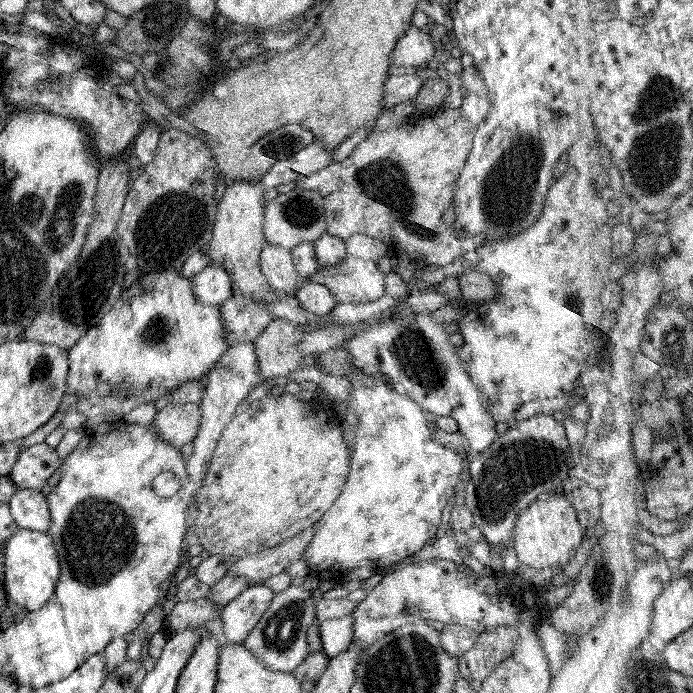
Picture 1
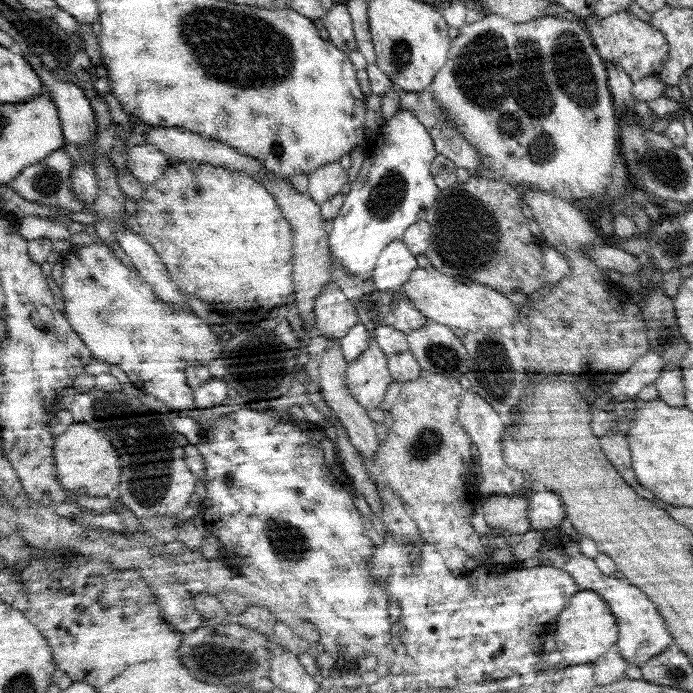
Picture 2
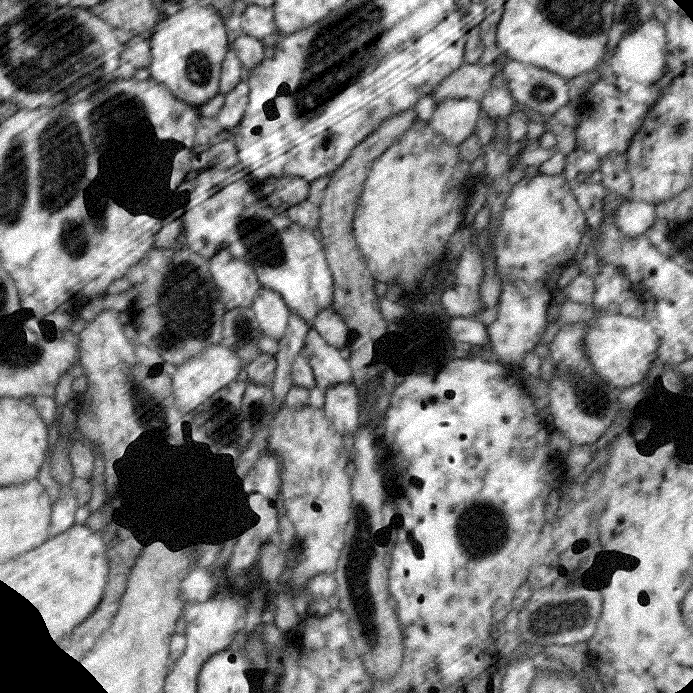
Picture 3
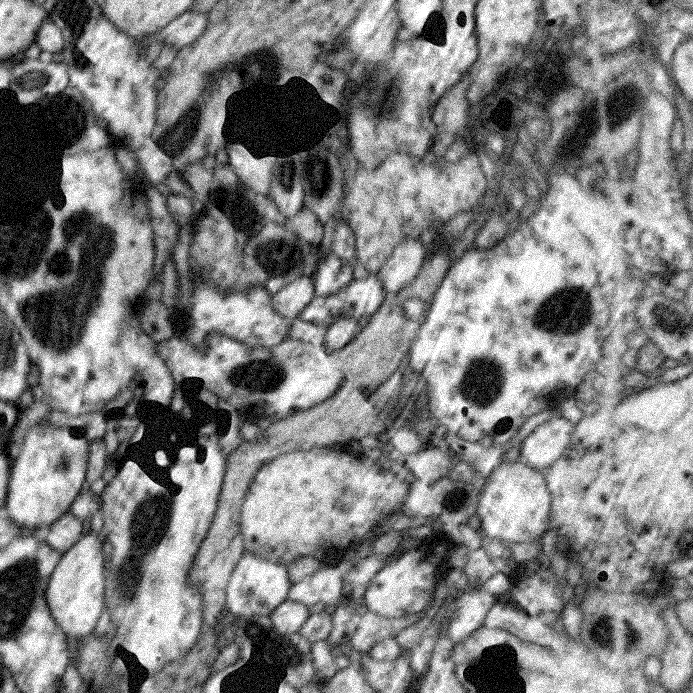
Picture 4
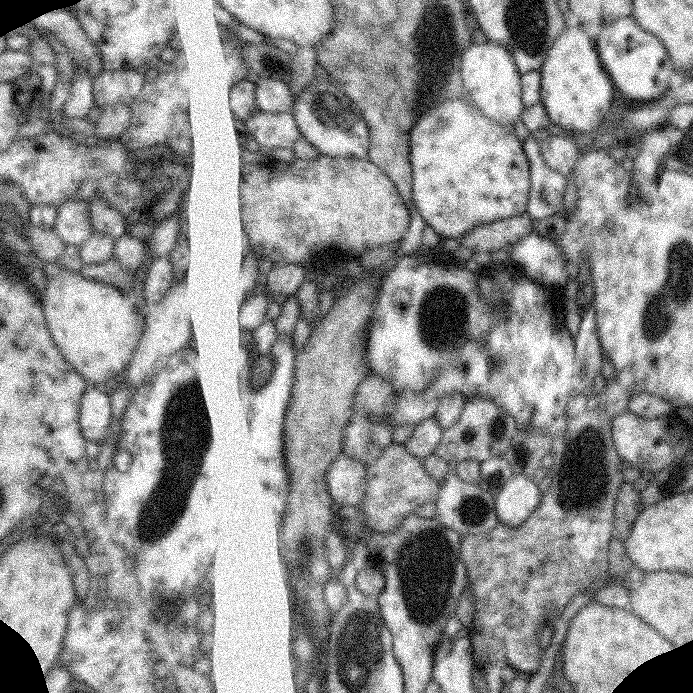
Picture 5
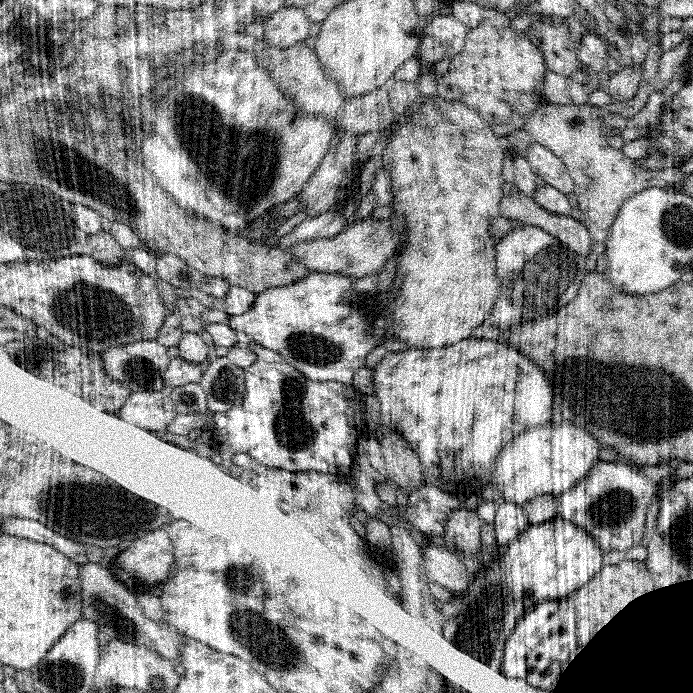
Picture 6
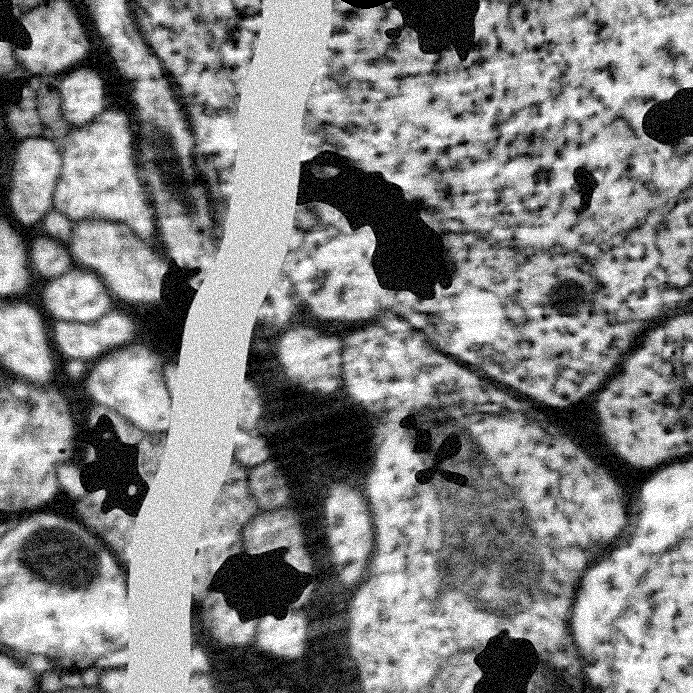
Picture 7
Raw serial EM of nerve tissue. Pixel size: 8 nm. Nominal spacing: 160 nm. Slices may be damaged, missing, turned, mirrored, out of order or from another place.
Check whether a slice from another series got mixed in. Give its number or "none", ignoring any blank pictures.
7

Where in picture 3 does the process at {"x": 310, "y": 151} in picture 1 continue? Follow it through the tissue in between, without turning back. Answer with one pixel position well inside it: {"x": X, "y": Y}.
{"x": 235, "y": 605}

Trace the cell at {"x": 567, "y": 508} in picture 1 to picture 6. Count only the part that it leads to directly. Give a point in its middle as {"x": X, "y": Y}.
{"x": 368, "y": 39}

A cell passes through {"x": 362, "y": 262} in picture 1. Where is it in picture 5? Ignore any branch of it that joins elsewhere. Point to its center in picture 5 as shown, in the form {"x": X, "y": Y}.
{"x": 346, "y": 486}

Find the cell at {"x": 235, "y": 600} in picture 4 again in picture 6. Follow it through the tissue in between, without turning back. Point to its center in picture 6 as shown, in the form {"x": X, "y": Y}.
{"x": 534, "y": 275}

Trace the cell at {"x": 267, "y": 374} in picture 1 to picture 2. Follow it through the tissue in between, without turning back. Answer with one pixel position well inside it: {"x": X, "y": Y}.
{"x": 336, "y": 316}

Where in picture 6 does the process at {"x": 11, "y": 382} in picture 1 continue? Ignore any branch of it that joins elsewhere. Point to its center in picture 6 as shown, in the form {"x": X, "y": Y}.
{"x": 554, "y": 559}

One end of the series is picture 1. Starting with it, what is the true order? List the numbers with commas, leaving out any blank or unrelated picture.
1, 2, 3, 4, 5, 6

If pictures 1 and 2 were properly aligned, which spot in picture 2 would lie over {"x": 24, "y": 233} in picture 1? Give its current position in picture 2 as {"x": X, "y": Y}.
{"x": 517, "y": 88}

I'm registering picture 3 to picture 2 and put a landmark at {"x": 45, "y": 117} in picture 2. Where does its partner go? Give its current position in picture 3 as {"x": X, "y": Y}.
{"x": 530, "y": 32}

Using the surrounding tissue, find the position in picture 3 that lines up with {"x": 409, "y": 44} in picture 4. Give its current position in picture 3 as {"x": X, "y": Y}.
{"x": 206, "y": 575}

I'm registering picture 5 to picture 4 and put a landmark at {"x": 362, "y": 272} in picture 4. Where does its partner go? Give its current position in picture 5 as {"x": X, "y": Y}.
{"x": 393, "y": 444}

